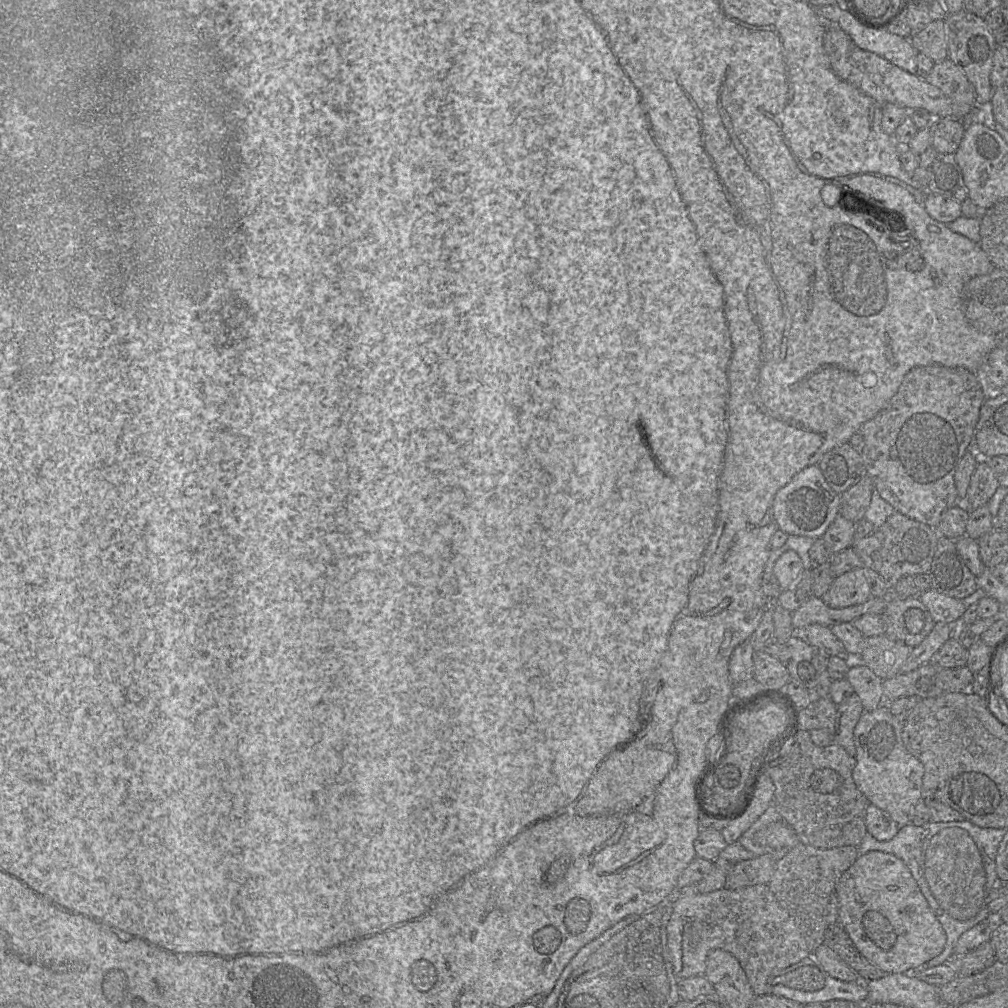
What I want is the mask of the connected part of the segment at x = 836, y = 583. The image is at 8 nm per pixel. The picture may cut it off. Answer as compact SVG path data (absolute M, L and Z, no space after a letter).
M865 567L855 568L834 578L822 601L831 608L848 608L865 603L872 597Z

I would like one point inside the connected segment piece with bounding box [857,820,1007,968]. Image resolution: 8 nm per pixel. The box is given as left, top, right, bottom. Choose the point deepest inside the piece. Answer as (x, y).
(954, 863)

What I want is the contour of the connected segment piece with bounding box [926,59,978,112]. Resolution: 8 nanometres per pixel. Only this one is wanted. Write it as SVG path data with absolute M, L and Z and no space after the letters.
M949 59L934 63L926 80L940 89L956 106L971 106L975 112L978 107L975 91L964 72Z

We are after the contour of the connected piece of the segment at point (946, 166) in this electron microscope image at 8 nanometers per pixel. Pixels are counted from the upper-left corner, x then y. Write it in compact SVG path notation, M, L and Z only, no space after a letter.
M954 154L938 155L931 167L931 178L926 187L931 194L947 196L962 203L968 197L960 167Z

